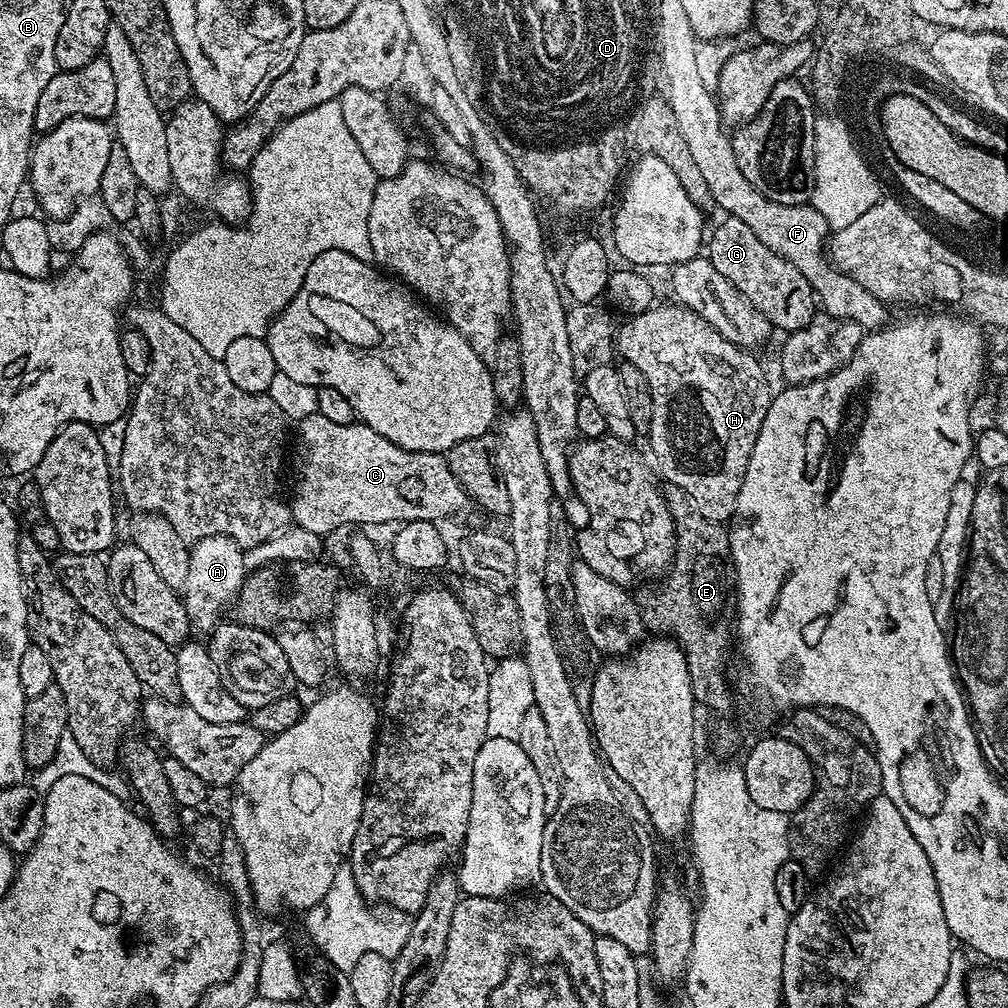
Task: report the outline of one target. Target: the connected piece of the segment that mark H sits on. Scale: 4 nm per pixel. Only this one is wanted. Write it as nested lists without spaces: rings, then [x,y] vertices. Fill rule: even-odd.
[[[676,302],[671,303],[657,303],[644,312],[635,313],[631,318],[628,318],[630,320],[626,321],[624,325],[621,323],[616,333],[614,348],[619,355],[620,352],[624,355],[623,359],[627,363],[636,367],[648,384],[648,393],[652,399],[652,418],[646,425],[646,431],[648,431],[649,438],[652,439],[652,452],[656,455],[657,465],[655,464],[655,467],[658,469],[659,475],[663,479],[665,476],[672,488],[682,490],[686,494],[686,498],[690,498],[690,502],[694,502],[694,510],[698,510],[698,514],[702,514],[710,522],[723,525],[725,522],[731,521],[736,515],[738,494],[742,490],[742,482],[746,478],[746,466],[750,466],[750,454],[754,454],[754,442],[758,442],[758,430],[762,430],[762,422],[772,405],[774,388],[768,385],[768,376],[764,373],[763,366],[752,357],[755,355],[751,351],[739,348],[736,344],[731,344],[726,338],[722,338],[722,334],[718,334],[718,330],[714,330],[714,326],[710,326],[710,322],[706,322],[698,314],[691,312],[690,309]]]

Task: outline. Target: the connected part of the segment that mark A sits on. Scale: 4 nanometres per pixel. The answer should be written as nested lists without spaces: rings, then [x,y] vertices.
[[[207,536],[195,541],[190,548],[190,575],[182,589],[186,614],[193,629],[210,634],[221,623],[224,611],[233,607],[240,595],[240,587],[246,579],[245,549],[235,544],[228,536]]]

